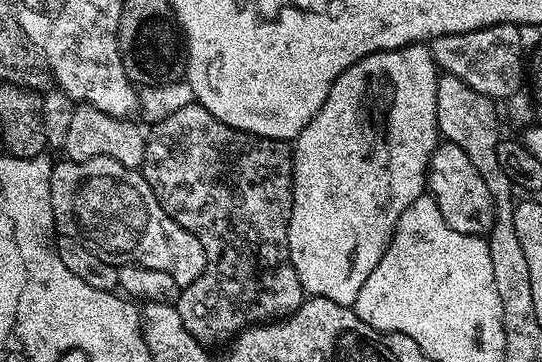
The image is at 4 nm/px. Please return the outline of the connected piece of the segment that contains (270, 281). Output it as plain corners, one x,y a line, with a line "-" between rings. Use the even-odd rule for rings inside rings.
196,103
187,107
179,107
179,111
167,115
167,119
156,122
150,129
153,130
148,130
145,138
145,164
143,166
145,178
155,191
165,214
175,223
179,223
181,229
191,231
191,235
199,239
205,252
205,269
201,272
201,277
195,279
195,283
184,286
175,302
179,311
179,319
183,319
183,327
187,327
187,331
191,331
191,335
195,335
195,339
202,343
225,340
228,342
238,333
242,333
244,329
256,326
258,323
273,323
295,312
302,303
303,290
299,283
299,275
295,275
295,267
289,261
289,216
293,206
293,154
290,146
284,141
276,141
270,137
257,137
253,133
231,127
215,119
211,111
207,111

